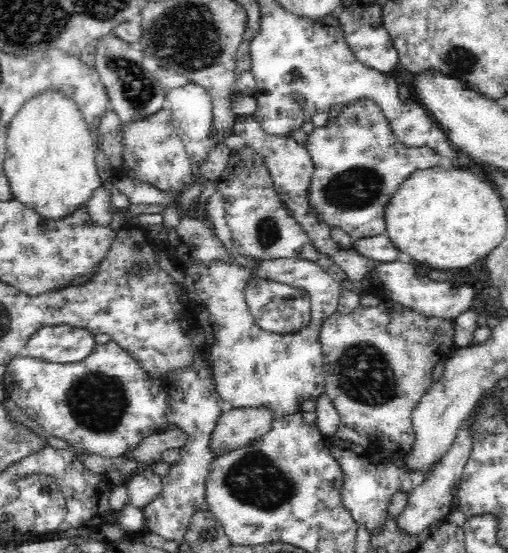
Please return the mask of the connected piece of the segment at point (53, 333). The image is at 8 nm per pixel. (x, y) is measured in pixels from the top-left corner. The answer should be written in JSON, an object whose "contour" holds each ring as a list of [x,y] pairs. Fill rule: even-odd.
{"contour":[[[45,326],[27,340],[22,353],[56,363],[85,360],[96,345],[95,336],[91,330],[77,326]]]}

